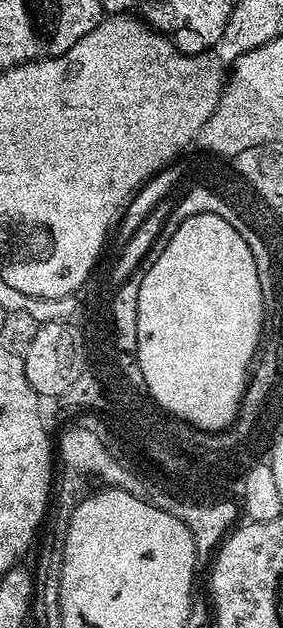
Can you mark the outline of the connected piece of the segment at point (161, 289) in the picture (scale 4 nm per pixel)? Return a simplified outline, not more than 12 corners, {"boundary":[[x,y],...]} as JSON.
{"boundary":[[188,217],[137,283],[163,406],[231,427],[259,353],[245,234]]}

